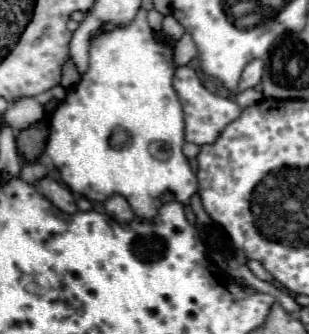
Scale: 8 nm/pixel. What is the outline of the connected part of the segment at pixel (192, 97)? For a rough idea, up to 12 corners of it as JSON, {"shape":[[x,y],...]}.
{"shape":[[188,66],[174,72],[186,142],[212,144],[242,114]]}

